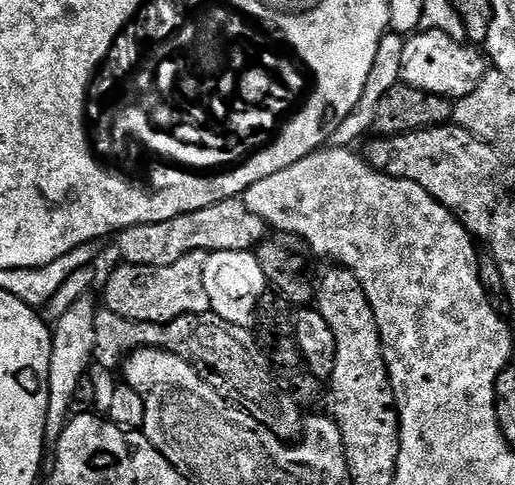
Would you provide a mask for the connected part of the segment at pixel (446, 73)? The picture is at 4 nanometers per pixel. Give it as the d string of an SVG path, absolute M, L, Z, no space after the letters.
M418 31L408 38L401 49L401 77L406 85L434 93L440 97L456 99L471 95L487 72L487 57L484 52L476 53L468 44L452 41L439 31Z

